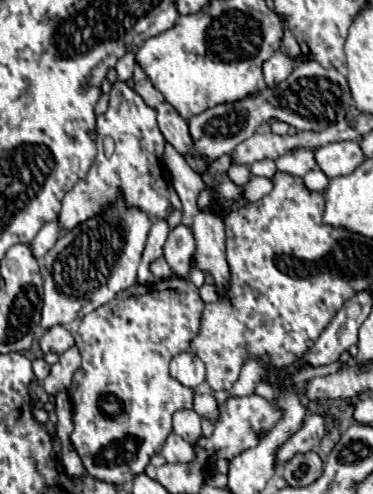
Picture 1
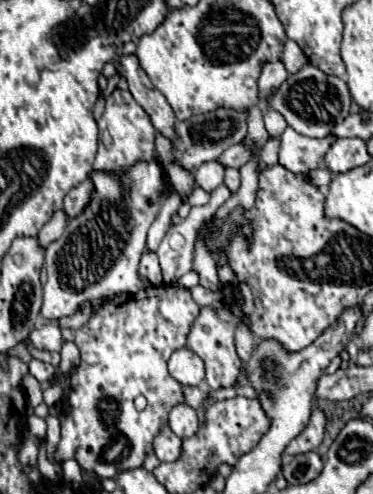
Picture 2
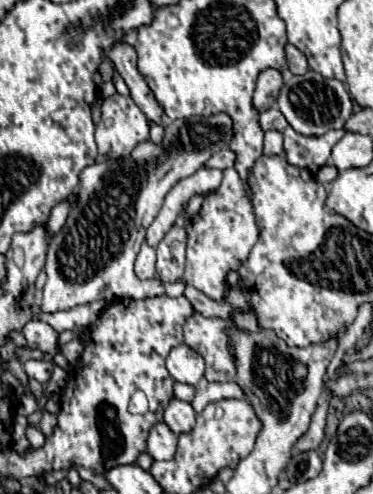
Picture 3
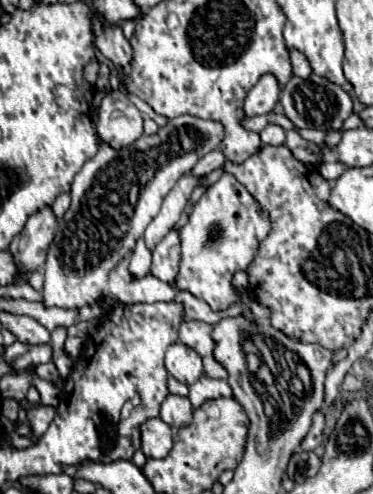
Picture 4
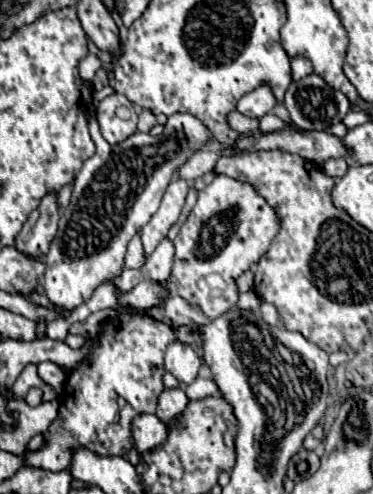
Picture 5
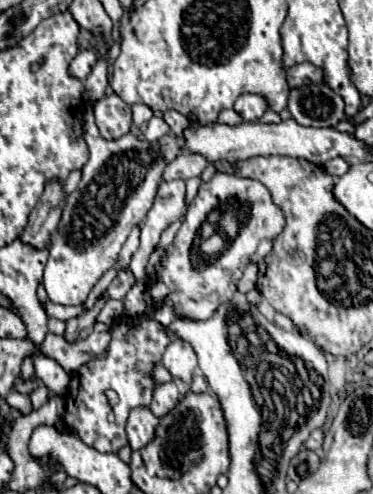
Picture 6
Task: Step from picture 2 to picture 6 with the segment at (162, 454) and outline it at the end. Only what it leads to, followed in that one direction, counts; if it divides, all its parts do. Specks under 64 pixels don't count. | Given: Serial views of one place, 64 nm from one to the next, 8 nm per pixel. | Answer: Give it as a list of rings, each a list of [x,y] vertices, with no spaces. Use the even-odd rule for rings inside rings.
[[[138,406],[130,410],[128,422],[126,422],[126,438],[132,450],[144,448],[144,444],[152,440],[152,432],[156,430],[156,420],[158,418],[146,406]]]

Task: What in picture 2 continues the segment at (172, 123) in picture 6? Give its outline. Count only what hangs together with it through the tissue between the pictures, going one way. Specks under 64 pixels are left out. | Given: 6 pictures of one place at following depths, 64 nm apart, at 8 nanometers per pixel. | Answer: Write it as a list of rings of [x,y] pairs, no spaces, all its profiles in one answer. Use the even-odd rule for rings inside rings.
[[[218,108],[208,114],[192,116],[184,122],[176,122],[174,132],[176,132],[176,138],[172,140],[172,148],[174,148],[176,164],[188,172],[194,172],[200,164],[216,160],[216,156],[220,156],[224,148],[238,144],[246,136],[246,116],[240,112]],[[154,156],[152,160],[138,160],[124,174],[92,170],[90,180],[94,184],[90,202],[78,216],[68,220],[64,234],[46,248],[44,268],[48,272],[48,282],[44,286],[42,314],[48,320],[70,316],[84,304],[102,304],[116,294],[122,294],[122,292],[136,294],[138,290],[144,288],[144,282],[138,276],[138,262],[140,262],[140,252],[144,252],[146,248],[146,232],[152,220],[156,218],[156,214],[160,212],[160,202],[164,200],[164,194],[170,188],[164,164],[160,162],[158,156]],[[190,270],[182,278],[174,282],[174,288],[191,288],[192,286],[199,285],[198,274],[193,270]]]

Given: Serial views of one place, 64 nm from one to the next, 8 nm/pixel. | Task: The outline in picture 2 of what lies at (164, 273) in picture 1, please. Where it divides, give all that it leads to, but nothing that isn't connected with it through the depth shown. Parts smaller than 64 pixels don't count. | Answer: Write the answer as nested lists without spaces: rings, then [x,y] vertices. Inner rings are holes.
[[[144,252],[142,258],[140,258],[140,266],[138,266],[138,272],[148,278],[150,284],[154,286],[160,286],[162,284],[162,272],[160,272],[160,264],[158,264],[158,256],[154,252]]]

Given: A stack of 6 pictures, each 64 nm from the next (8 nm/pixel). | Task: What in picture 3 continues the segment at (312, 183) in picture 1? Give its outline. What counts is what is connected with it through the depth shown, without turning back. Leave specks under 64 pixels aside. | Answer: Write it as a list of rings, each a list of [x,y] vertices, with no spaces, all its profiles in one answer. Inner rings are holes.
[[[324,164],[318,172],[316,172],[316,180],[320,180],[322,184],[330,184],[332,180],[336,180],[338,170],[332,164]]]

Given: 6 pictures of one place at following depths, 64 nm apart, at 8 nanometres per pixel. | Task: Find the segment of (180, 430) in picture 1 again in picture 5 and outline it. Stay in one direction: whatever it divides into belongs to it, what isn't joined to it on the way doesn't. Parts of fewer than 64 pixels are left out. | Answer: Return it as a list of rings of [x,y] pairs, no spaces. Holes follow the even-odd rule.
[[[164,388],[158,396],[158,404],[156,404],[156,416],[162,422],[172,420],[172,416],[178,416],[184,410],[184,404],[188,404],[188,398],[184,394],[184,390],[180,388]]]

